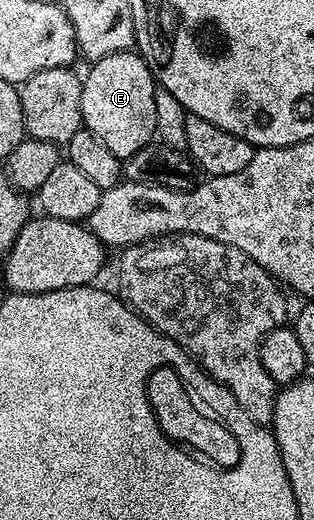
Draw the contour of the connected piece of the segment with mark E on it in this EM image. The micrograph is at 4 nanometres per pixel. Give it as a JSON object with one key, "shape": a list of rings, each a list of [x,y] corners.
{"shape":[[[136,52],[112,54],[92,63],[88,67],[89,75],[84,75],[81,84],[81,120],[84,129],[91,131],[115,156],[126,159],[139,148],[154,141],[155,128],[155,92],[158,85],[147,64]]]}

